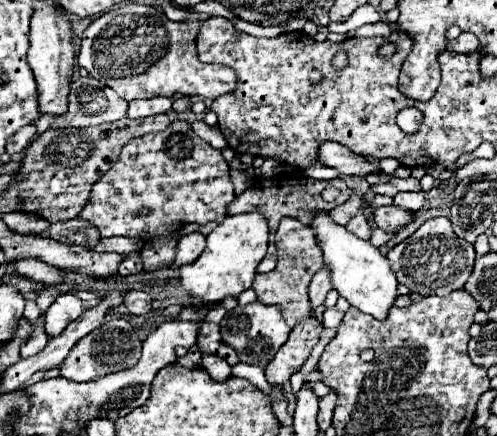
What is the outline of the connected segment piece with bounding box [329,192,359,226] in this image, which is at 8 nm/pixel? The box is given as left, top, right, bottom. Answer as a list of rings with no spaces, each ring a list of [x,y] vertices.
[[[353,192],[353,200],[349,200],[349,204],[341,204],[341,206],[333,208],[333,210],[329,212],[329,216],[333,218],[335,224],[345,226],[345,224],[357,214],[357,210],[359,210],[359,194]]]

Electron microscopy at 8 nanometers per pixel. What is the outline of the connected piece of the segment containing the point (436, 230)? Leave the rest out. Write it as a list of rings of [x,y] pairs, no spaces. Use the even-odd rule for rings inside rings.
[[[433,218],[427,220],[405,242],[393,246],[387,258],[397,274],[397,280],[409,286],[413,292],[421,296],[447,296],[455,290],[461,290],[469,278],[475,260],[475,248],[455,236],[449,218]]]

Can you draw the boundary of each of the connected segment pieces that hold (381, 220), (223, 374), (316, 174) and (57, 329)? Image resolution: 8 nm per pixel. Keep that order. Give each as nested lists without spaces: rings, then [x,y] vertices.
[[[393,204],[393,206],[381,206],[381,208],[377,208],[377,210],[373,212],[373,216],[375,216],[375,224],[377,224],[381,230],[385,230],[385,232],[395,232],[395,230],[399,230],[413,214],[411,214],[411,212],[401,212],[401,210],[395,208],[395,204]]]
[[[203,354],[203,368],[209,372],[209,376],[213,376],[213,380],[227,380],[233,376],[231,366],[219,356]]]
[[[315,164],[313,168],[307,168],[303,174],[309,176],[309,178],[315,178],[315,180],[333,180],[333,178],[339,178],[337,170],[329,168],[329,166],[323,166],[323,164]]]
[[[73,292],[57,296],[55,302],[49,306],[49,310],[45,312],[47,336],[51,336],[51,338],[59,336],[73,320],[77,320],[81,316],[81,312],[83,312],[83,304]]]

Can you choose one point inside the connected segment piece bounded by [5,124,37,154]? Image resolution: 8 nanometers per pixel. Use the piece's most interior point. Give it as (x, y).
(16, 143)

